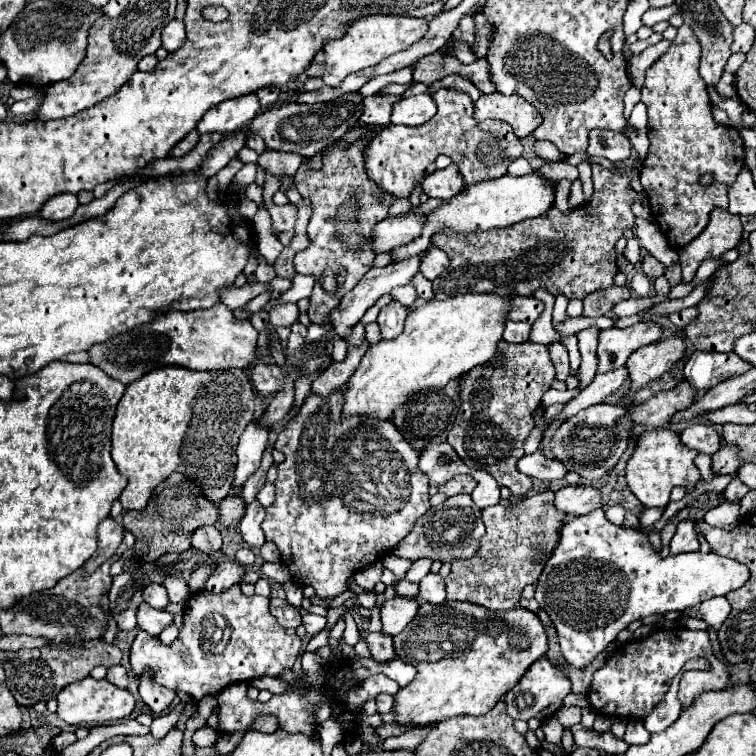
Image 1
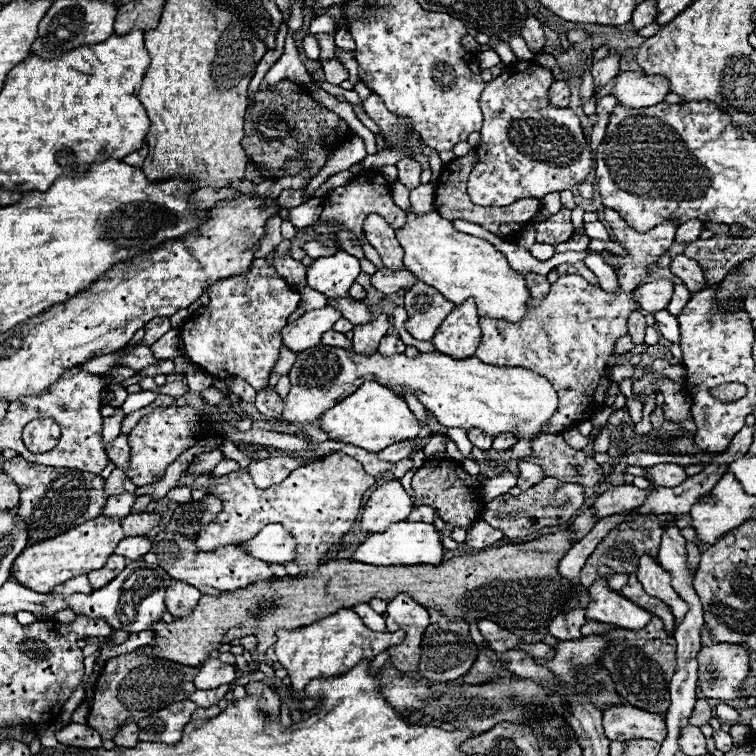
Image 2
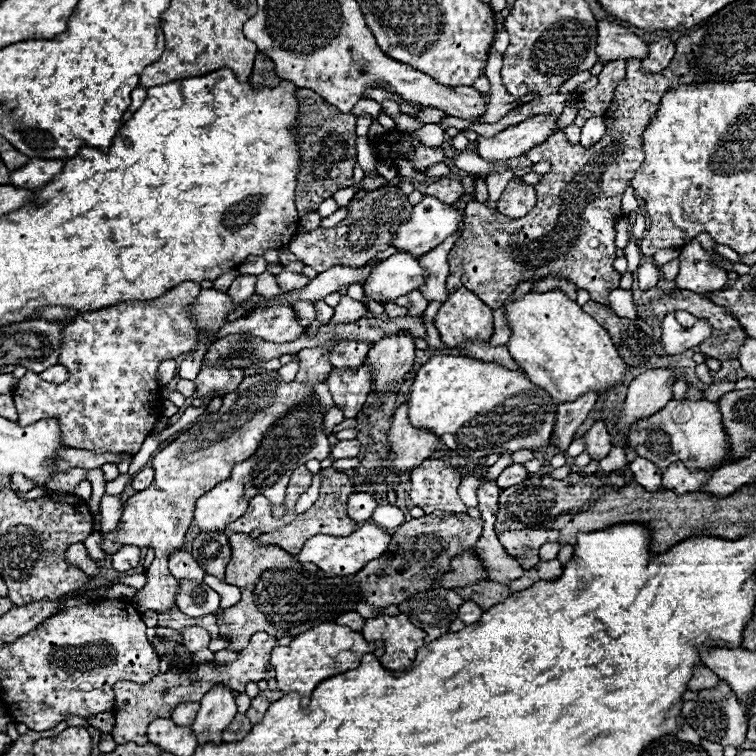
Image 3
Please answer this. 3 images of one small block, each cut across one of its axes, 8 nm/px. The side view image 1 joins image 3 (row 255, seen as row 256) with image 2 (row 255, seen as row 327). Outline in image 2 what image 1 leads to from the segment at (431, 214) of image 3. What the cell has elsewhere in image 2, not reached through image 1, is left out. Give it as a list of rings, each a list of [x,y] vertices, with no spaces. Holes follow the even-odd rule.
[[[342,250],[334,256],[318,258],[308,268],[308,286],[328,298],[348,298],[348,288],[360,272],[360,260]]]

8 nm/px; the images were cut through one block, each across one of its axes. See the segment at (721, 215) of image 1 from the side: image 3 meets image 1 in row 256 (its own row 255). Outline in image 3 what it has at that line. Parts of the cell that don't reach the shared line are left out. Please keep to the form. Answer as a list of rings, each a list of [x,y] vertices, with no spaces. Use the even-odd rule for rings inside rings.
[[[704,232],[698,234],[688,246],[682,246],[678,256],[680,272],[676,276],[676,288],[690,290],[696,294],[716,292],[726,284],[726,270],[716,268],[708,262],[710,256],[718,256],[714,252],[714,240]]]

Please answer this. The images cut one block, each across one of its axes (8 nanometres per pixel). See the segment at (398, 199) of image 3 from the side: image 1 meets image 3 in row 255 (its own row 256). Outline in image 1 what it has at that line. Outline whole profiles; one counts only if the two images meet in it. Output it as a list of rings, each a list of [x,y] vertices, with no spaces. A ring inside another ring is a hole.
[[[368,136],[368,140],[356,140],[348,146],[342,146],[340,140],[338,146],[322,152],[322,168],[314,170],[310,168],[310,160],[304,160],[296,170],[296,188],[302,198],[312,202],[312,218],[308,222],[310,246],[294,256],[294,268],[296,274],[312,274],[316,278],[308,310],[310,322],[314,324],[328,324],[330,312],[340,304],[342,296],[374,266],[376,252],[372,248],[372,226],[390,214],[388,210],[394,202],[394,196],[380,192],[380,188],[368,180],[364,168],[364,148],[372,142],[372,138],[374,136]],[[340,268],[346,270],[344,284],[336,284],[336,292],[326,292],[320,284],[322,272],[332,270],[338,274]]]

